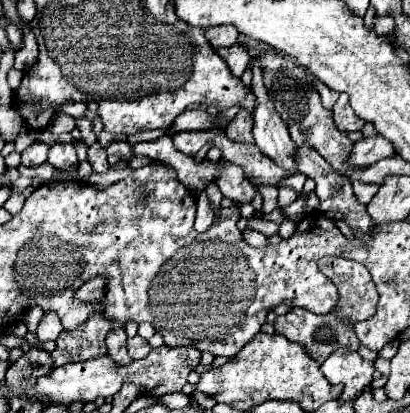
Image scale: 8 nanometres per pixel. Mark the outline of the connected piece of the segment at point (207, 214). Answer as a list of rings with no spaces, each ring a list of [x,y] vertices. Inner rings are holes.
[[[202,191],[196,200],[196,219],[194,227],[197,232],[203,233],[211,228],[214,223],[215,214],[210,207],[209,199],[205,193]]]

